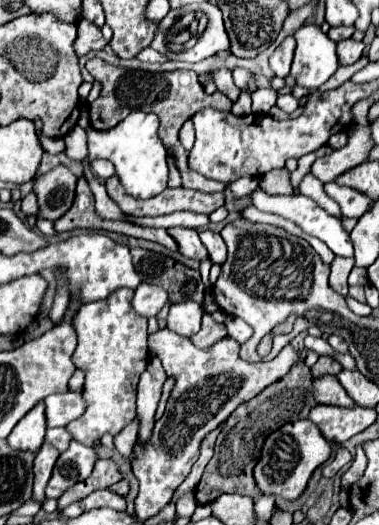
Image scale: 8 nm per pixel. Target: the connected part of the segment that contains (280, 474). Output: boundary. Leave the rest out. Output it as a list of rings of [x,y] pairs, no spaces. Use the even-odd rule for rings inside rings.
[[[305,419],[287,423],[283,425],[283,429],[277,429],[267,437],[261,451],[261,459],[255,465],[255,481],[261,493],[273,493],[285,499],[297,499],[305,491],[311,473],[329,457],[331,457],[331,445],[321,435],[319,427],[313,421]]]

